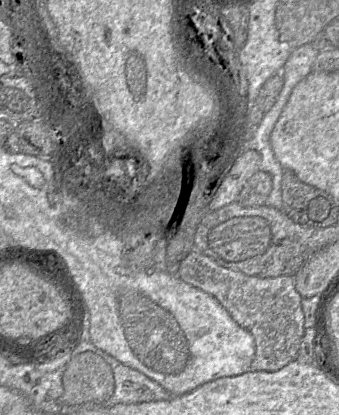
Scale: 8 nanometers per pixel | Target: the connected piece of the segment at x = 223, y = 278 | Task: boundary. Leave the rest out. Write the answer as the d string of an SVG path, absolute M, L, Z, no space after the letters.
M197 250L181 262L177 275L184 282L216 298L234 321L253 335L255 355L250 371L276 371L297 359L305 333L305 318L302 296L296 290L294 276L249 276L221 266Z

